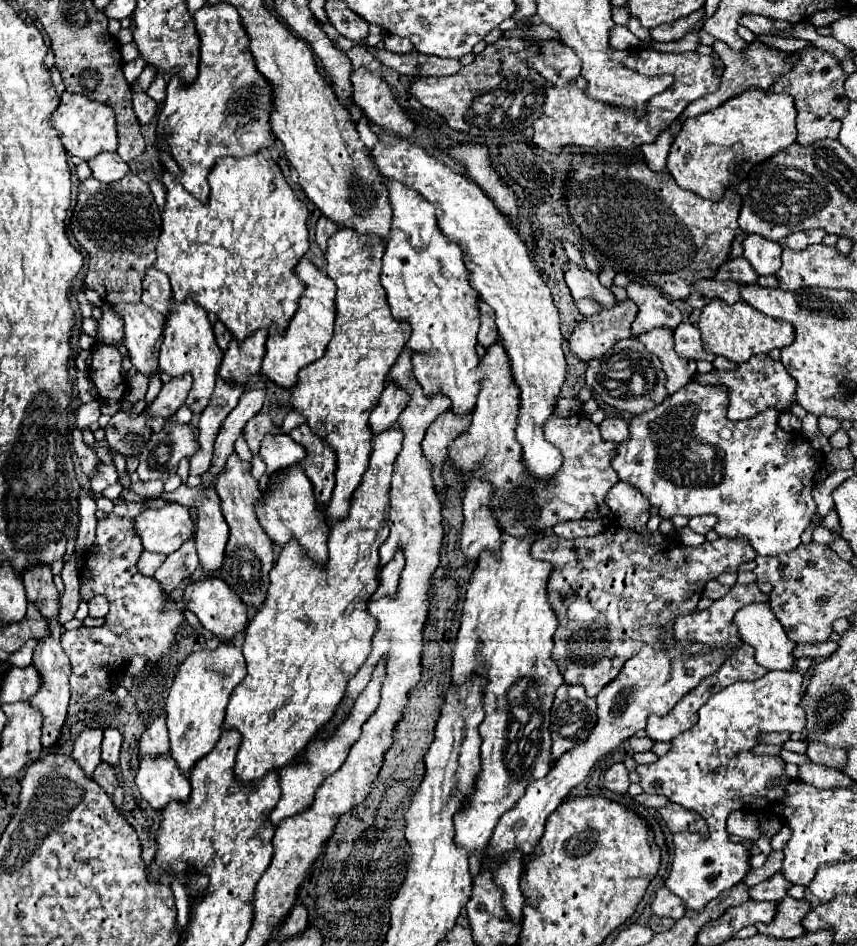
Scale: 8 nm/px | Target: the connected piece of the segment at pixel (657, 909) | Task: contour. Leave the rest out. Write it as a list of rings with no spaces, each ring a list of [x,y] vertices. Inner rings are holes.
[[[667,888],[657,890],[657,896],[655,896],[655,902],[651,904],[651,910],[657,916],[669,916],[673,920],[679,920],[679,918],[685,916],[683,902],[673,892],[669,892]]]

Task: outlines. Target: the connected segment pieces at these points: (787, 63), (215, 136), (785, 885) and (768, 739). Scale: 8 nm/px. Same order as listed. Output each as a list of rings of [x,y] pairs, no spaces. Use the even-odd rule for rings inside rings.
[[[717,40],[717,42],[713,44],[713,50],[719,54],[719,58],[721,58],[723,64],[725,64],[725,72],[723,72],[723,76],[721,76],[721,86],[719,86],[719,90],[711,92],[709,96],[703,96],[703,98],[691,102],[691,104],[683,110],[683,114],[679,116],[681,120],[685,120],[685,118],[689,118],[689,116],[703,114],[703,112],[707,112],[707,110],[713,110],[713,108],[717,108],[719,104],[723,104],[725,100],[729,100],[729,98],[737,96],[739,92],[747,90],[749,86],[759,86],[759,88],[763,88],[763,90],[771,88],[781,76],[785,76],[787,72],[791,72],[791,68],[795,68],[795,64],[797,64],[797,60],[799,60],[799,56],[797,56],[795,52],[781,52],[781,50],[777,50],[777,48],[769,46],[769,44],[763,44],[763,42],[759,42],[759,40],[753,40],[743,52],[731,50],[731,48],[727,48],[725,42]]]
[[[205,4],[193,18],[201,40],[199,76],[191,86],[169,82],[159,112],[157,136],[169,146],[169,154],[181,170],[177,182],[207,204],[207,174],[217,158],[243,158],[271,148],[275,134],[269,116],[275,108],[275,98],[271,82],[259,74],[255,66],[255,58],[249,50],[249,34],[245,32],[239,12],[231,4]]]
[[[783,872],[773,874],[769,880],[757,884],[751,888],[751,898],[753,900],[769,900],[769,902],[781,902],[787,896],[787,890],[793,884],[783,876]]]
[[[763,732],[763,734],[757,736],[757,742],[759,744],[775,744],[775,746],[781,746],[787,740],[789,740],[789,734],[787,732]]]

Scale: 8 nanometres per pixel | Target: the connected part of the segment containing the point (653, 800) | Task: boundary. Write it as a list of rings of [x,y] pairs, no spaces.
[[[639,794],[635,800],[645,806],[653,806],[653,808],[663,808],[663,806],[671,804],[671,800],[667,800],[665,796],[657,796],[657,794]]]

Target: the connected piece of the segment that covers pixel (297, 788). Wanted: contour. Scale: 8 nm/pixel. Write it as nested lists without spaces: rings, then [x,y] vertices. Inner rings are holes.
[[[381,658],[379,664],[375,666],[373,670],[373,678],[371,682],[367,684],[367,688],[355,698],[349,714],[343,718],[343,722],[331,732],[331,736],[327,736],[325,740],[321,738],[313,738],[305,752],[303,752],[303,760],[295,760],[287,766],[283,766],[277,774],[279,774],[279,786],[281,786],[281,798],[277,802],[277,806],[269,812],[269,822],[273,826],[277,826],[281,820],[289,818],[289,816],[295,816],[295,814],[301,814],[303,810],[309,808],[309,804],[313,804],[313,798],[315,798],[315,792],[317,788],[323,784],[323,780],[327,776],[331,776],[333,772],[337,772],[337,768],[341,768],[341,764],[345,762],[347,754],[349,754],[349,748],[359,740],[361,736],[361,726],[363,722],[367,722],[367,716],[371,716],[377,706],[379,706],[379,692],[381,692],[381,686],[383,686],[383,678],[385,678],[385,664],[387,660]]]

